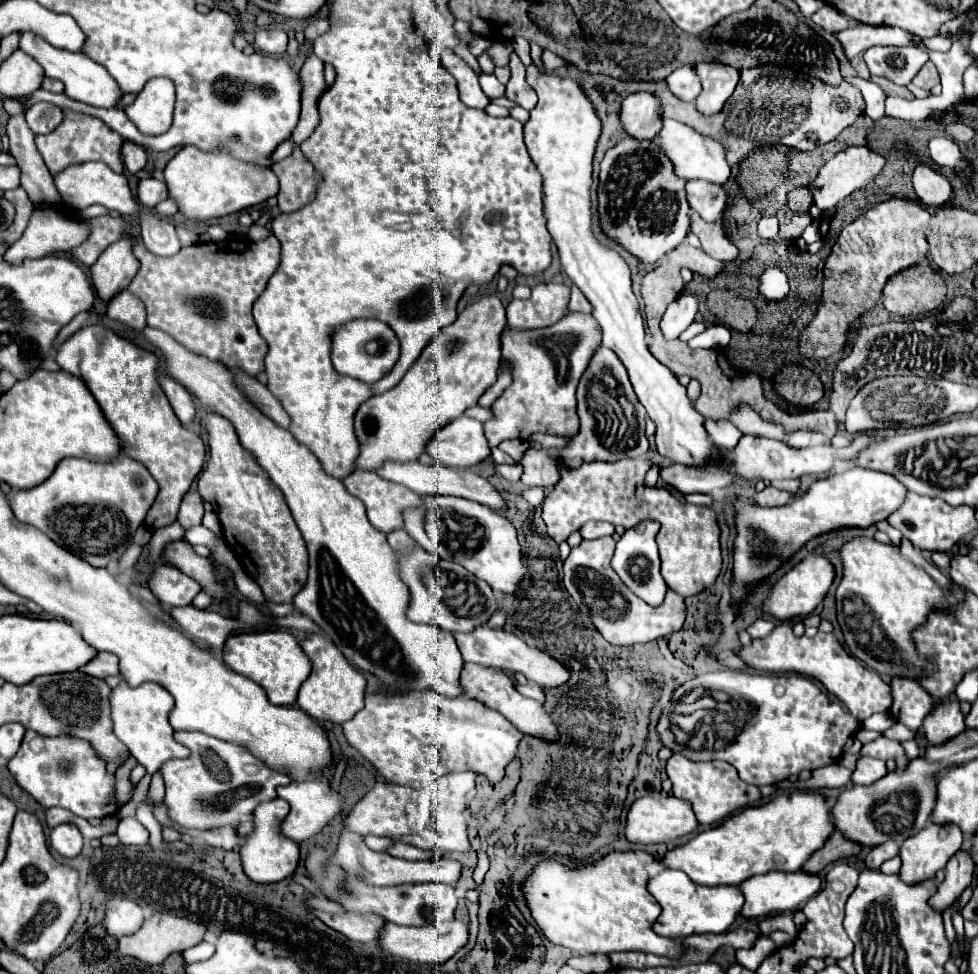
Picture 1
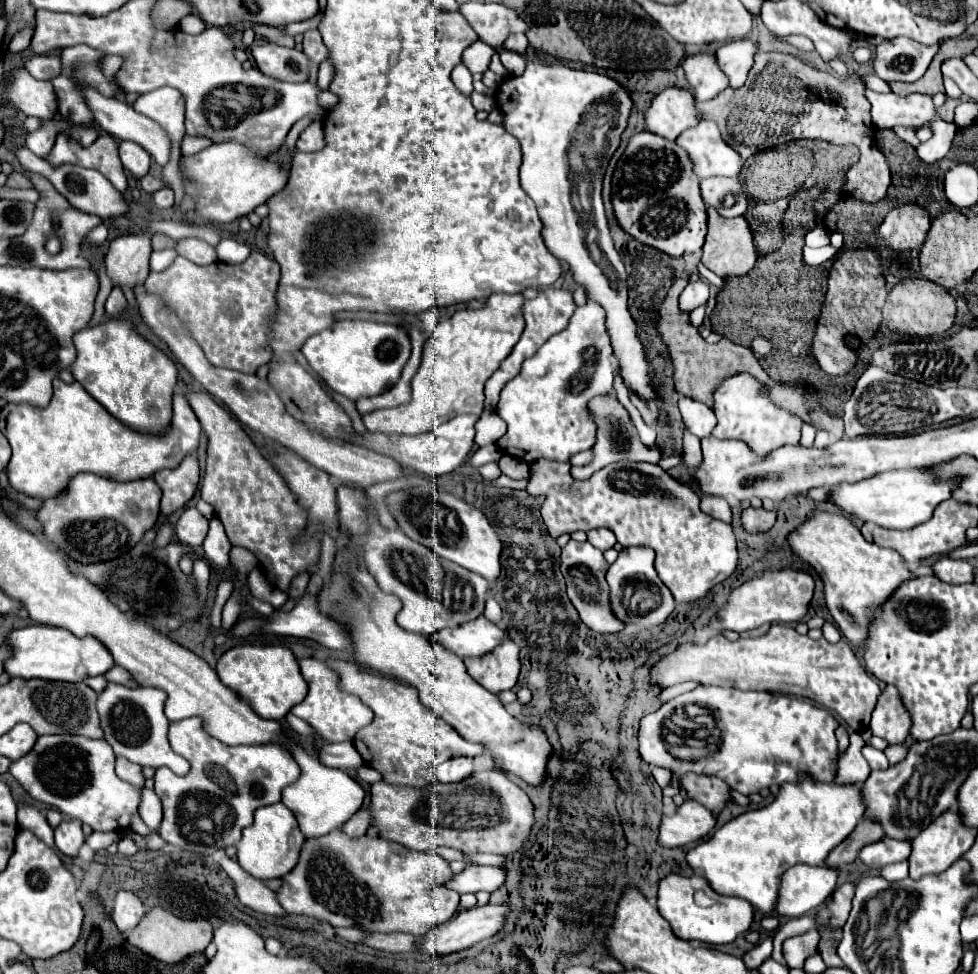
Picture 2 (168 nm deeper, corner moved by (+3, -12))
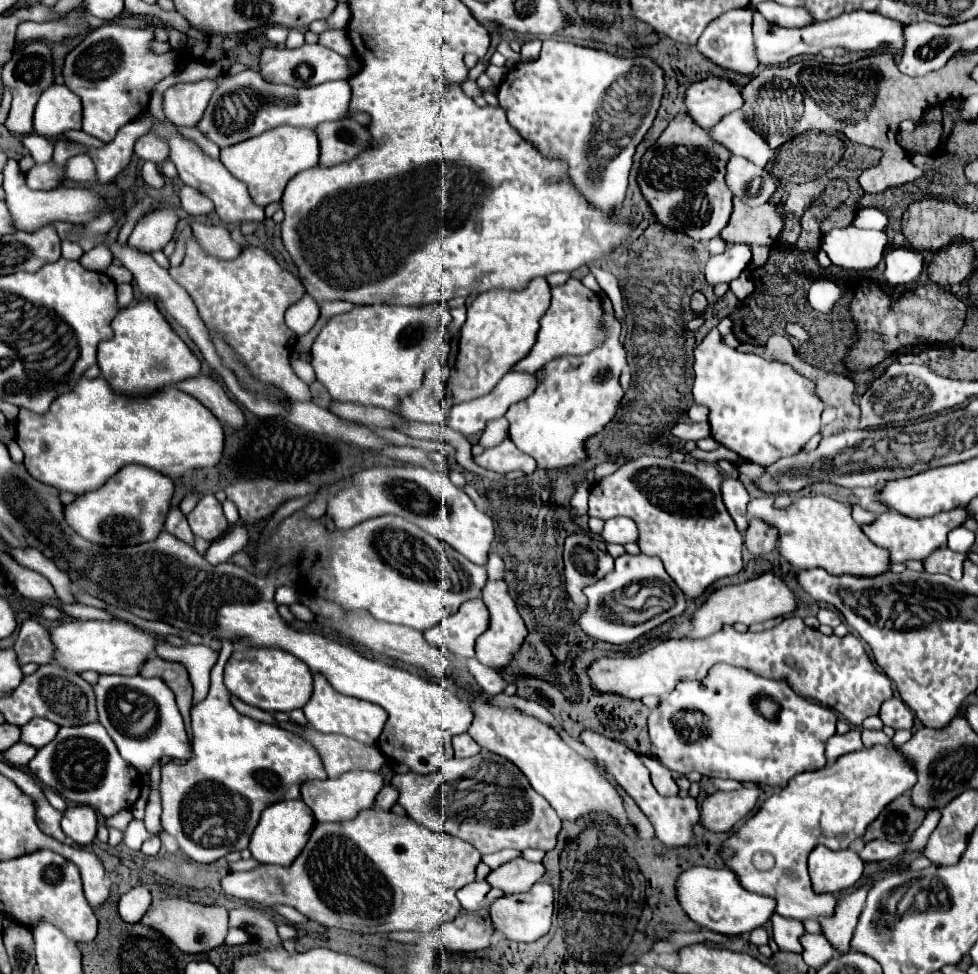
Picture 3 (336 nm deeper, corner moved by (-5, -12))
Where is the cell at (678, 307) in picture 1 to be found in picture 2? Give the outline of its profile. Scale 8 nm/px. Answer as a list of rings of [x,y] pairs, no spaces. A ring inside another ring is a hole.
[[[698,279],[694,283],[688,283],[686,289],[680,295],[680,311],[690,315],[696,307],[706,305],[708,301],[708,287]]]

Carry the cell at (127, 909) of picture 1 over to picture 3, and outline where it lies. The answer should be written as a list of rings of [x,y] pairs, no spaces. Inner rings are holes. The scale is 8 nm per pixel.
[[[144,885],[132,887],[128,893],[124,893],[120,897],[118,909],[120,909],[120,917],[126,923],[138,923],[142,919],[142,915],[148,911],[152,903],[152,895]]]

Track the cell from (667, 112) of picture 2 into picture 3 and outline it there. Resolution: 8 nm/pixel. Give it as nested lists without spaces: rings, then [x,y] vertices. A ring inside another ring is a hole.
[[[708,77],[690,85],[686,91],[686,109],[698,125],[704,125],[704,129],[714,127],[724,115],[740,109],[742,105],[742,87],[734,85],[726,77]]]

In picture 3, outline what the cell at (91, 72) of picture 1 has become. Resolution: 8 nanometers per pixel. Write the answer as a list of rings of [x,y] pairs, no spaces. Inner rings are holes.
[[[168,121],[158,123],[156,129],[152,129],[152,131],[160,133],[160,137],[164,137],[168,141],[168,145],[170,145],[170,161],[174,161],[176,167],[182,167],[178,171],[180,177],[182,177],[182,181],[186,185],[202,191],[204,195],[208,195],[214,201],[216,213],[218,213],[223,223],[234,224],[244,223],[244,221],[262,221],[264,219],[264,207],[260,207],[260,205],[256,205],[252,201],[252,197],[248,193],[248,187],[242,181],[238,181],[220,161],[206,157],[194,141],[182,137],[172,123],[168,123]]]

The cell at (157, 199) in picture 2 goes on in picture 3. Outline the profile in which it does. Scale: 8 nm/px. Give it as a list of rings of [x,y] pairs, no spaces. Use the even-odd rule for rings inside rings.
[[[194,187],[180,189],[180,207],[188,215],[210,215],[214,211],[214,203]]]

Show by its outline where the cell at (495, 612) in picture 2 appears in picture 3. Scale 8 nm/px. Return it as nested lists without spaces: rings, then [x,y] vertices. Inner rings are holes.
[[[491,552],[486,565],[489,579],[498,580],[504,578],[504,562],[495,552]]]

